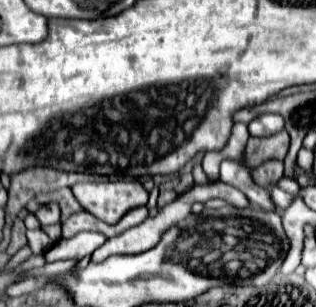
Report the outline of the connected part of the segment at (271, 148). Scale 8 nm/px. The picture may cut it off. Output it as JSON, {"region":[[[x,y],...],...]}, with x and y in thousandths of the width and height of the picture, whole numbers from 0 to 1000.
{"region":[[[880,427],[848,446],[791,446],[778,472],[778,518],[791,537],[823,537],[842,518],[899,518],[918,472],[918,446],[905,427]]]}

